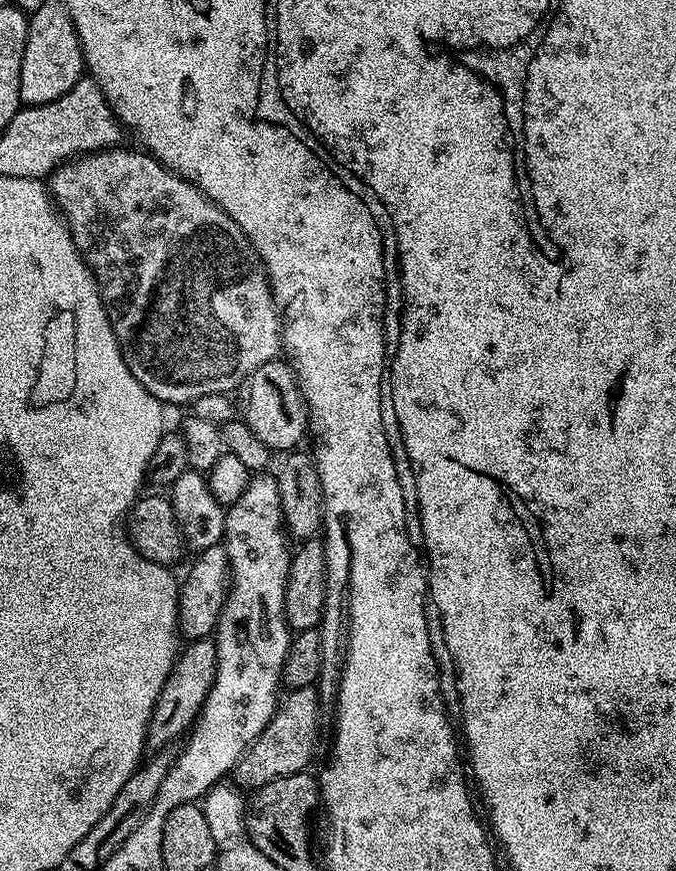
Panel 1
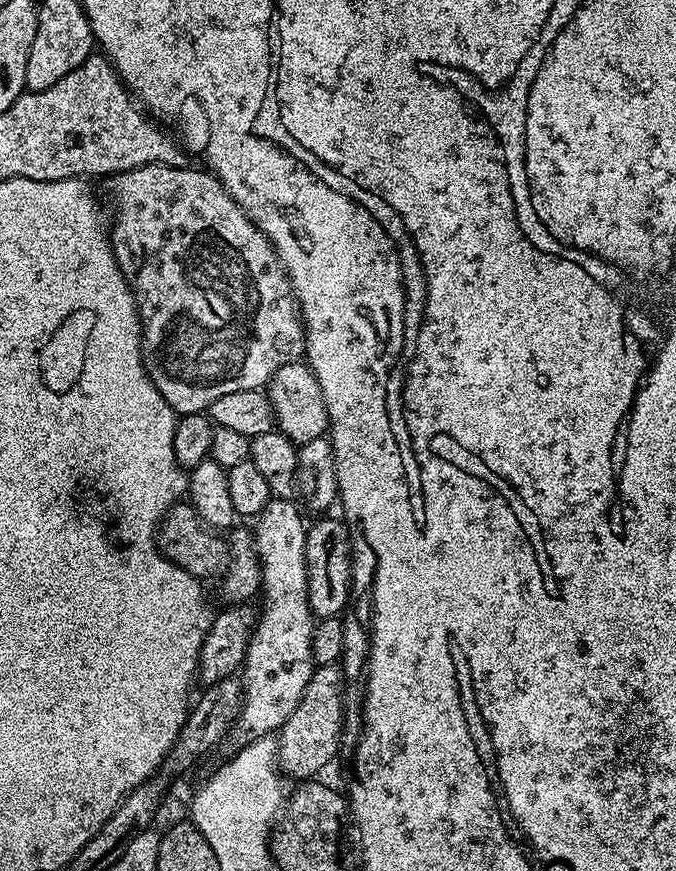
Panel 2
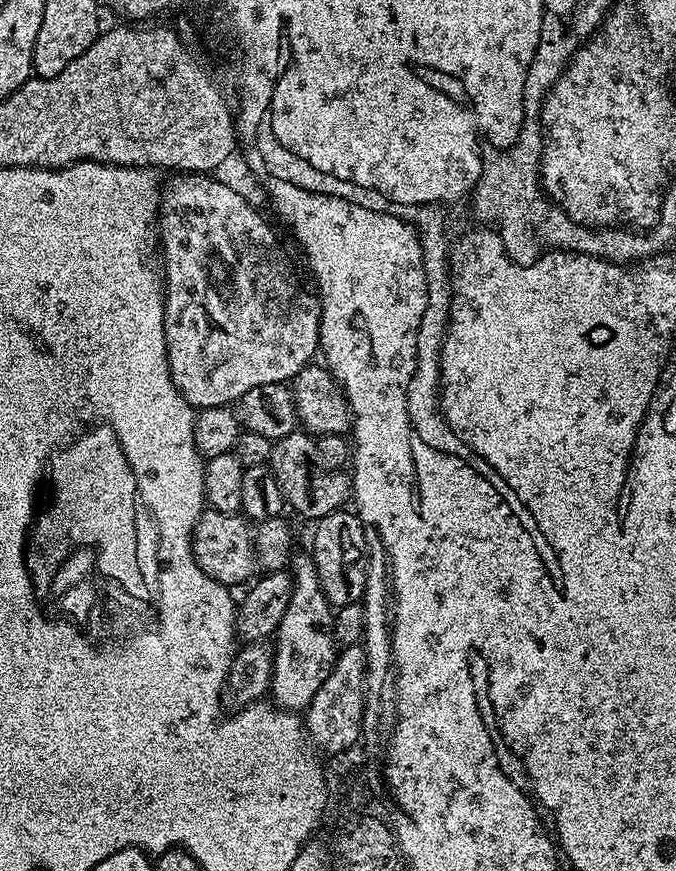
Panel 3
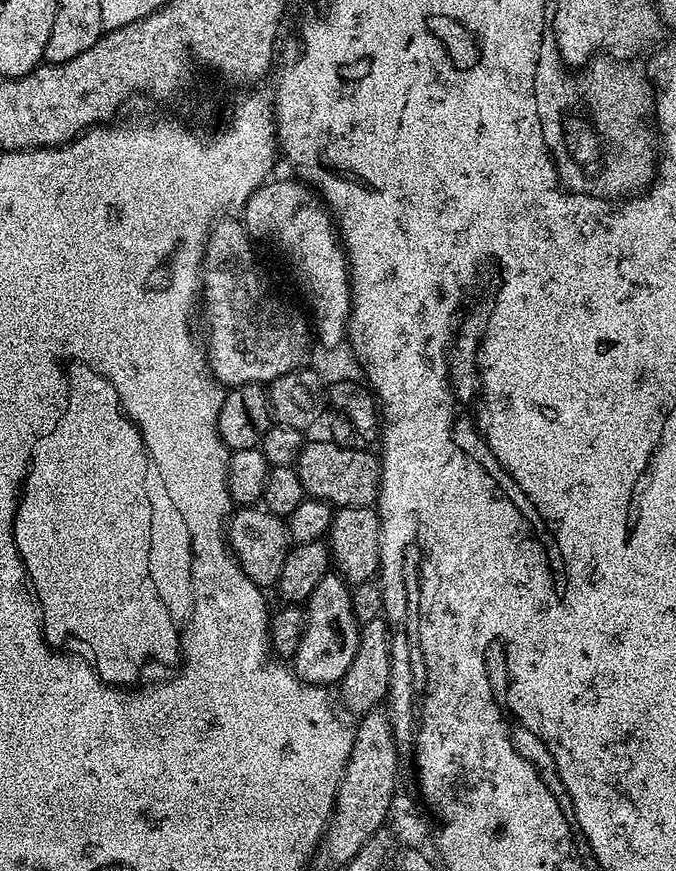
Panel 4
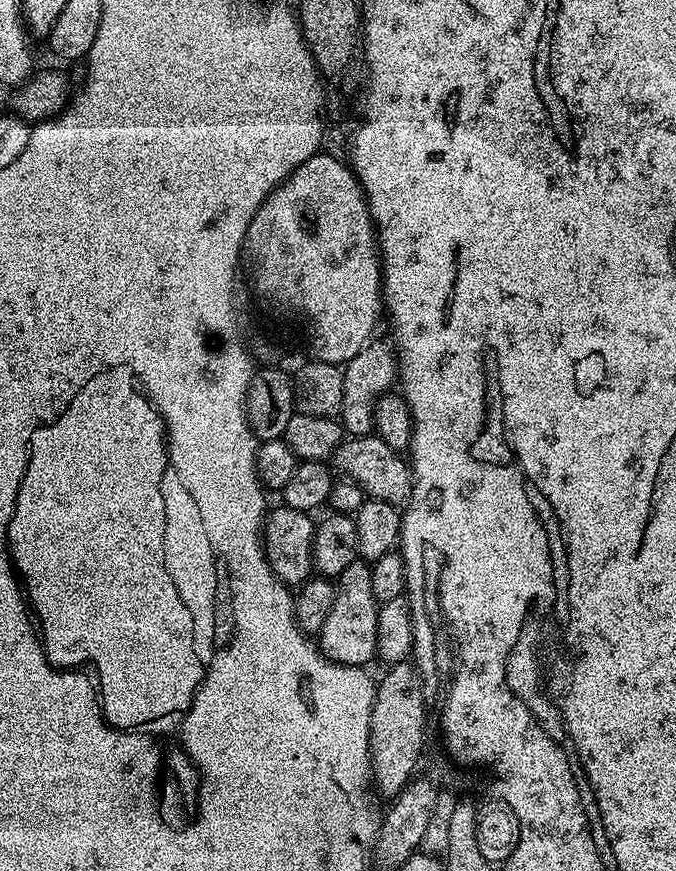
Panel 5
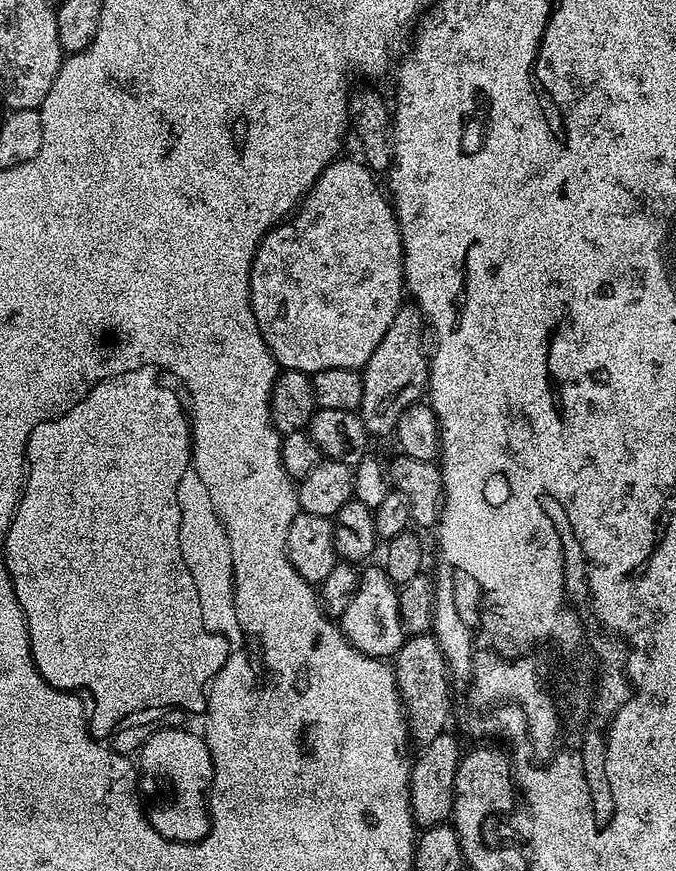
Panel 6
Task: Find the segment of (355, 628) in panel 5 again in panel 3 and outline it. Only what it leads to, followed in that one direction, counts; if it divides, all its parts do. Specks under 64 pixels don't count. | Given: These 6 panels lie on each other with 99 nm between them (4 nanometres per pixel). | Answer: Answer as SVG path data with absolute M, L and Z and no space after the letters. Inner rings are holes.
M297 551L290 560L292 597L286 614L276 627L274 643L276 657L272 671L270 696L279 707L294 713L307 709L308 704L318 694L322 682L330 678L336 667L338 641L334 631L334 609L322 590L318 570L307 551Z

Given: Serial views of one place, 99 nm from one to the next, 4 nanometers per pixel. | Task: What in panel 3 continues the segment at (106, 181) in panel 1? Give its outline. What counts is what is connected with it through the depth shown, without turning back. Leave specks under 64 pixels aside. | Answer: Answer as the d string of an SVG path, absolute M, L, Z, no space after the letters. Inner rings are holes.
M176 174L173 180L163 185L160 197L160 215L158 217L158 252L164 255L162 260L162 283L164 285L164 326L165 350L168 355L170 374L174 386L186 398L193 408L223 408L238 402L246 390L254 390L254 386L282 384L291 381L307 364L313 363L320 346L320 302L311 291L307 292L292 277L292 264L276 237L276 232L264 221L264 216L239 192L220 180L212 180L208 174Z

